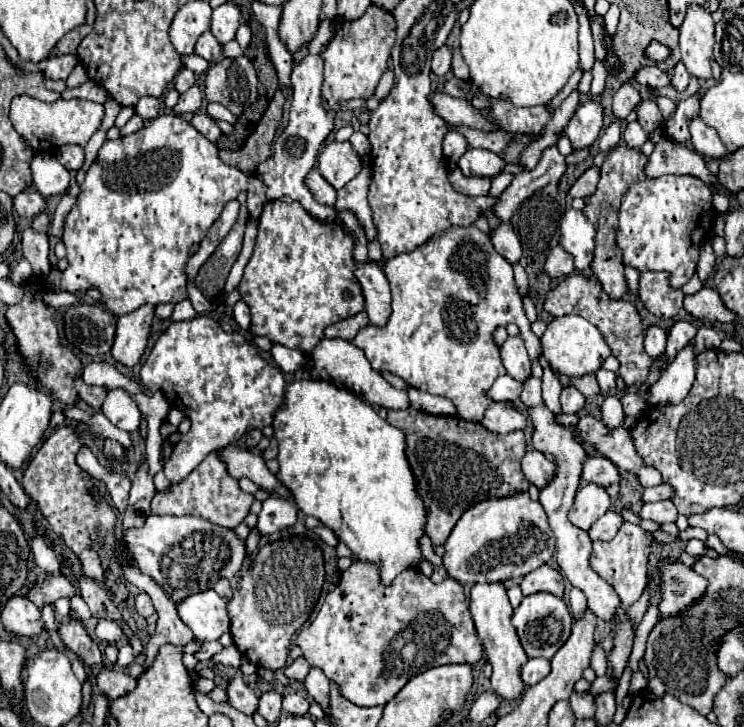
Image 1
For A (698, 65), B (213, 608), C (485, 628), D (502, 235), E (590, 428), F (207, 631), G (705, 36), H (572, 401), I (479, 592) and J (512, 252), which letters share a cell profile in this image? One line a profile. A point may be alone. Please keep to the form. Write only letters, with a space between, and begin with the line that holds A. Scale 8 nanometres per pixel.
A G
B F
C I
D J
E
H

